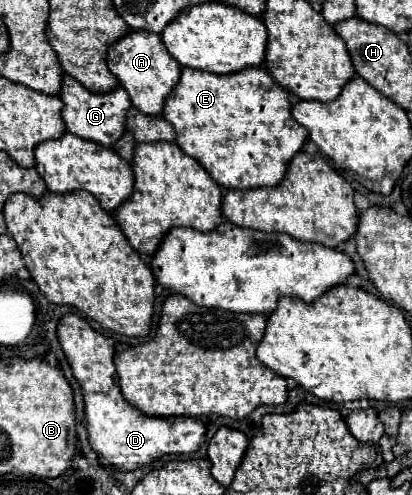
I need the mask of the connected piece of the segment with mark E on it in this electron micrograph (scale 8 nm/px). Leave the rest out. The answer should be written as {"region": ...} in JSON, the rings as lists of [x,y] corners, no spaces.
{"region":[[[183,67],[177,85],[165,99],[163,119],[167,119],[177,131],[175,143],[227,189],[253,189],[279,183],[285,175],[287,163],[307,141],[307,131],[291,117],[289,93],[271,81],[271,75],[263,67],[247,67],[229,75]]]}

